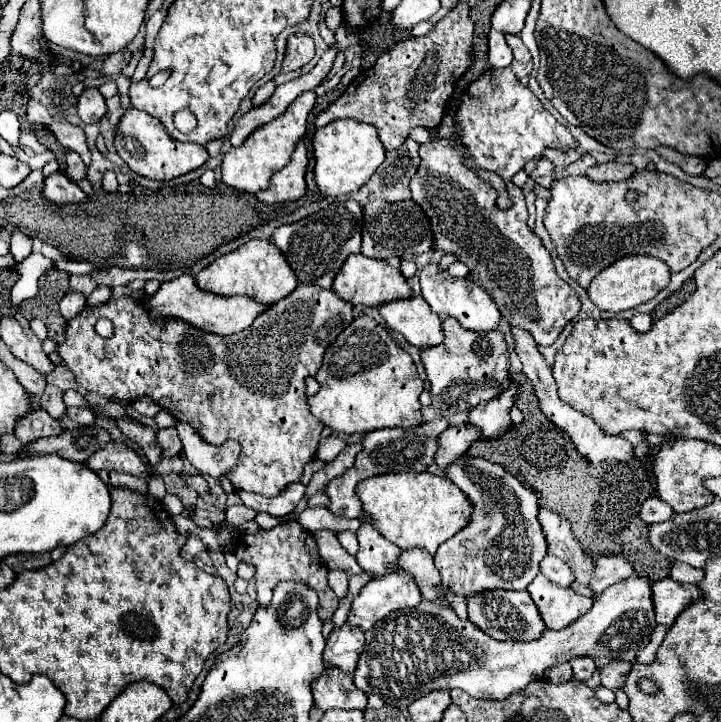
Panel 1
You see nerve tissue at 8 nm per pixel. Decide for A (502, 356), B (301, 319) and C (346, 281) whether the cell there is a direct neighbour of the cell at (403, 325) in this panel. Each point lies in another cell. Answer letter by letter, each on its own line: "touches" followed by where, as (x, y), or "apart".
A: touches (440, 342)
B: apart
C: touches (394, 299)

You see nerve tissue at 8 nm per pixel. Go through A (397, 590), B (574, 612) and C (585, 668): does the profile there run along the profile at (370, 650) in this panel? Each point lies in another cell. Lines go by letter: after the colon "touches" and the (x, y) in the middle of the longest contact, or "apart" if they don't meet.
A: touches (393, 611)
B: touches (574, 620)
C: touches (580, 656)

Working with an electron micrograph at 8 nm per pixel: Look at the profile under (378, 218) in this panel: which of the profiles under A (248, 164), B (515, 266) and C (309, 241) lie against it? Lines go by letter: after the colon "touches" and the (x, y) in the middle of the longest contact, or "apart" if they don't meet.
A: apart
B: touches (428, 220)
C: touches (361, 228)

